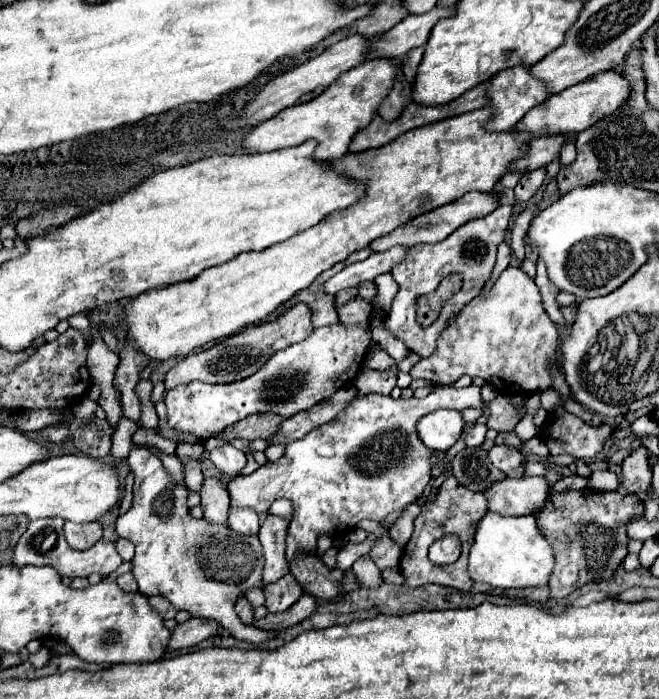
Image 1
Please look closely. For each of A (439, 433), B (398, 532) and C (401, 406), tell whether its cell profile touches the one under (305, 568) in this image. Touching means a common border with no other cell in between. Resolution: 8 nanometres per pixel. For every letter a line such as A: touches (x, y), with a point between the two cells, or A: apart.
A: apart
B: apart
C: touches (300, 554)

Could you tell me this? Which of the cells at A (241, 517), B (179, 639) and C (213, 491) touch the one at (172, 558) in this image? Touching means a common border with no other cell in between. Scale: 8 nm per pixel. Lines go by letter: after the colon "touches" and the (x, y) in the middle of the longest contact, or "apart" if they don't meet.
A: touches (239, 533)
B: touches (208, 619)
C: touches (213, 521)

